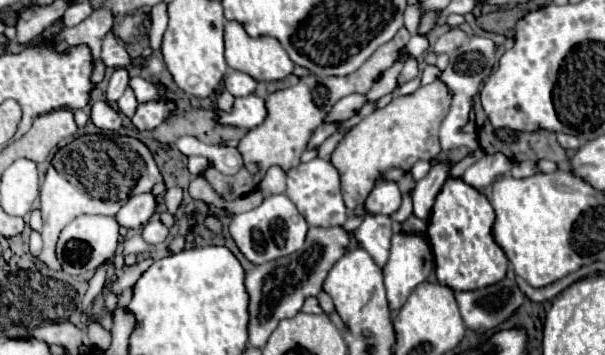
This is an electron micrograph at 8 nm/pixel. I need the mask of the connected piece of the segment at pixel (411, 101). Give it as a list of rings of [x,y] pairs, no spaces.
[[[436,80],[428,86],[420,86],[414,94],[396,96],[386,108],[374,110],[360,124],[356,124],[332,152],[330,162],[340,172],[342,196],[348,210],[362,204],[374,188],[376,178],[388,168],[400,168],[408,172],[416,160],[434,160],[442,148],[438,142],[438,128],[448,114],[450,92]]]

